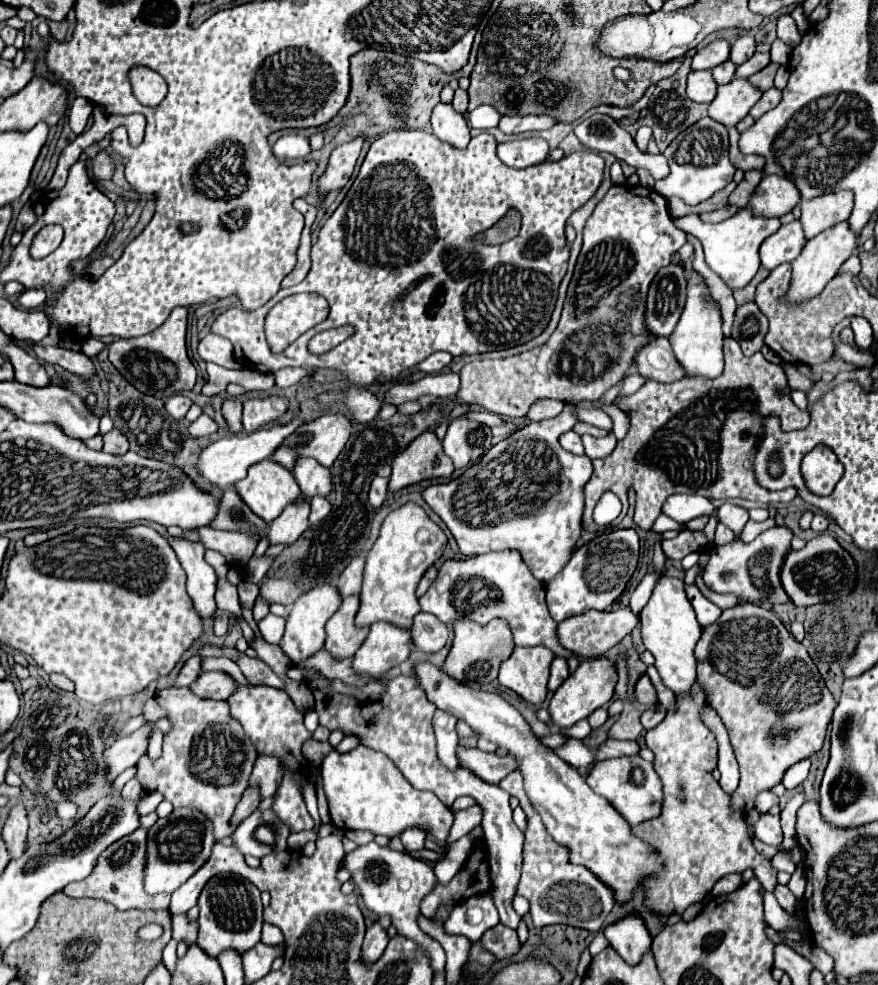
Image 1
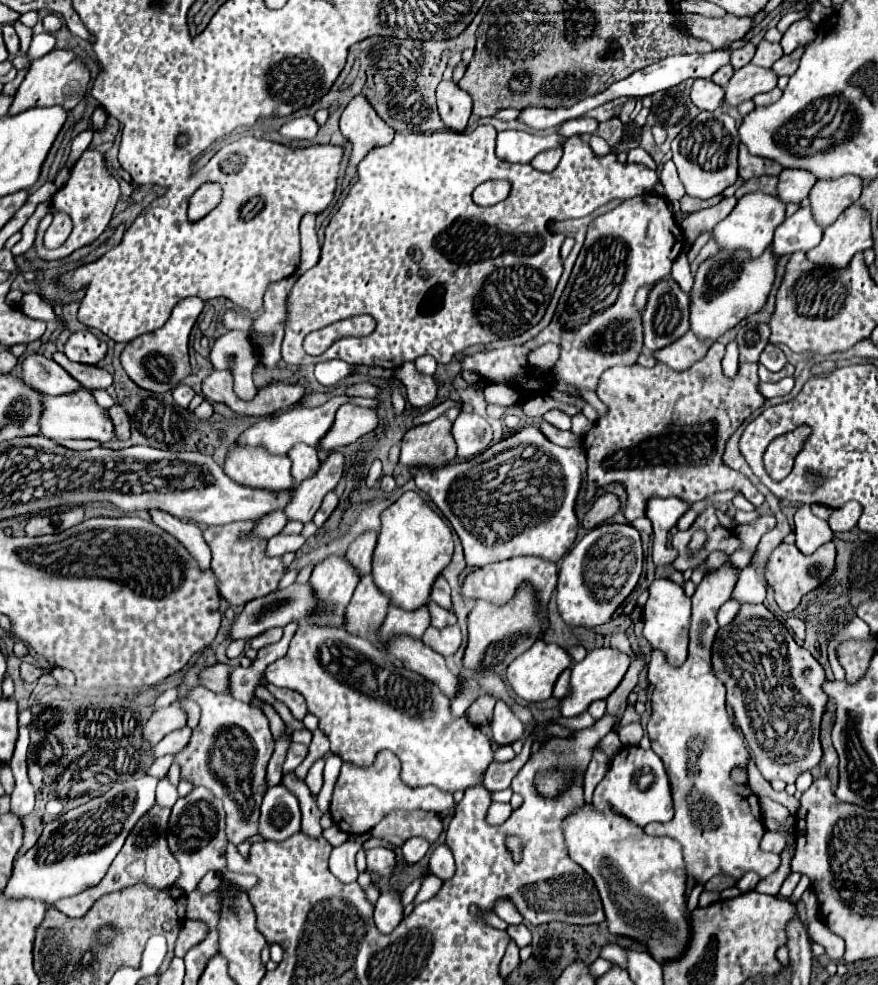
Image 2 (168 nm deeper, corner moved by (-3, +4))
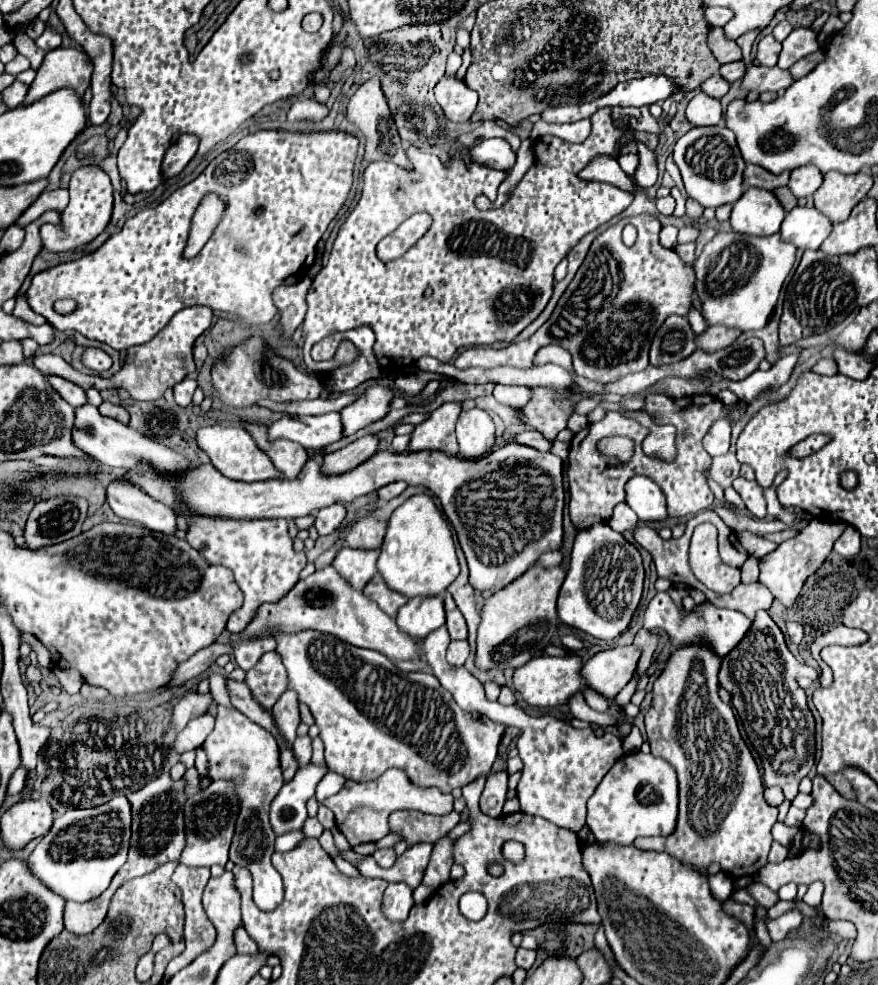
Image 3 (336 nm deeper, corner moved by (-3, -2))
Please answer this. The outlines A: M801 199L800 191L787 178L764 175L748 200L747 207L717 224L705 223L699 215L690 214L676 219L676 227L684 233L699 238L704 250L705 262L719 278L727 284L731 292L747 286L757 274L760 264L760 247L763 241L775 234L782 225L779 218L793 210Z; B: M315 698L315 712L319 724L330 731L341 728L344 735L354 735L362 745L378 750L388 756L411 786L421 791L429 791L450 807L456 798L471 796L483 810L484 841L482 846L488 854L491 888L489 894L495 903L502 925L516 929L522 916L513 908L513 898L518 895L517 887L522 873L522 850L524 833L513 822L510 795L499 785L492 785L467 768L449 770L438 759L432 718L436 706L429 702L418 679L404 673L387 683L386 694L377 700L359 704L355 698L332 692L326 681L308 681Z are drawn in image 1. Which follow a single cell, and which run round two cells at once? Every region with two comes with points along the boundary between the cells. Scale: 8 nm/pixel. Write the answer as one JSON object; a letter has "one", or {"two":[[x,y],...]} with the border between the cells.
{"A":{"two":[[746,208],[755,215],[775,216],[778,218]]},"B":"one"}

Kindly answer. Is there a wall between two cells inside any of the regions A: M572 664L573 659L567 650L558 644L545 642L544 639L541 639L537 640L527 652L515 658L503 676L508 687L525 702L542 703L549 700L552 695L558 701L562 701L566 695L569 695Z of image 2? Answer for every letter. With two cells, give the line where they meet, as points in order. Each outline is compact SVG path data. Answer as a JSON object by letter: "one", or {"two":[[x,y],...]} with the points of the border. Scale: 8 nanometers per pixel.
{"A":{"two":[[570,668],[567,667],[558,676],[553,685],[553,694]]}}

